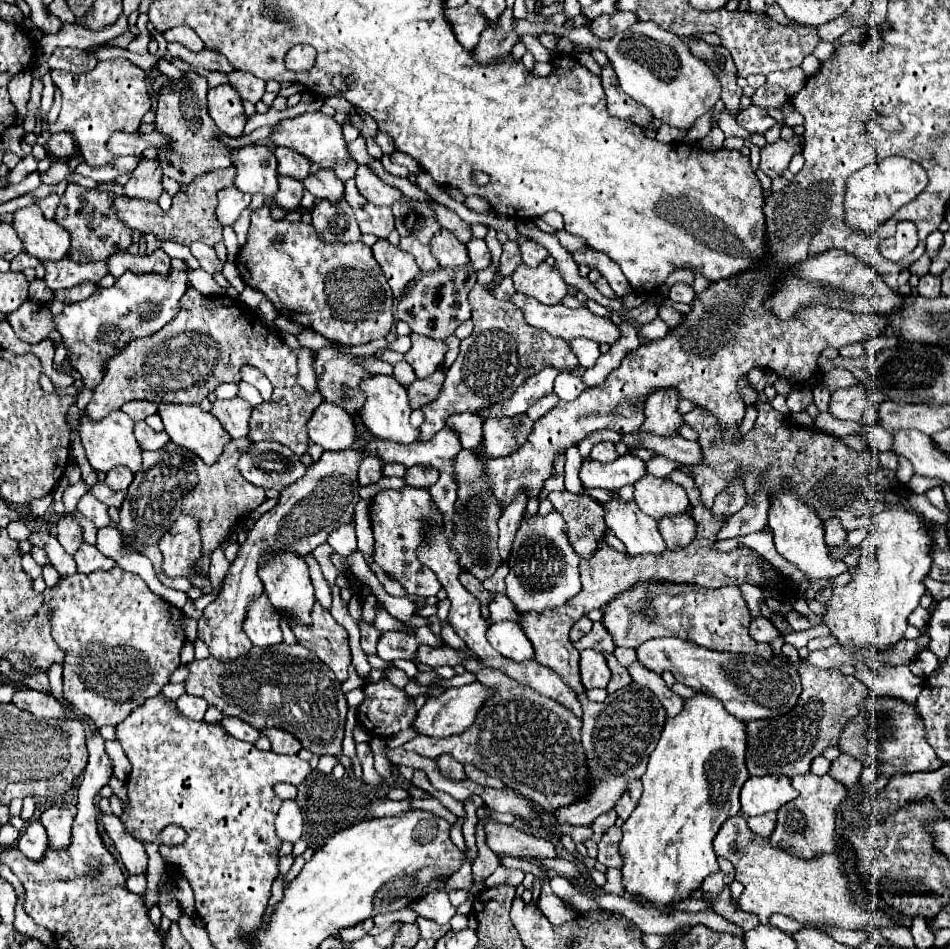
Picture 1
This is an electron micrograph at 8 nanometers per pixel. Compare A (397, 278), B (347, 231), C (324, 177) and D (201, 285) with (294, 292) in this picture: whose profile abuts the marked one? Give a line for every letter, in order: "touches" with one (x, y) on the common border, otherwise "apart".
A: touches (382, 274)
B: touches (332, 242)
C: apart
D: apart

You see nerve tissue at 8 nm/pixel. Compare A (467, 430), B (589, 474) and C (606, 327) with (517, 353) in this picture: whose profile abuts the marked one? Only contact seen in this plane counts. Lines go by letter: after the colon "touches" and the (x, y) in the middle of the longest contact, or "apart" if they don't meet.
A: touches (455, 413)
B: apart
C: touches (533, 325)

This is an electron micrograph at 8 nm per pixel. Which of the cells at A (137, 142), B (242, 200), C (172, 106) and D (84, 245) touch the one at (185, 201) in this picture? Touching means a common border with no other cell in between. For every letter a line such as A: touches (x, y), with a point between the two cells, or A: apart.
A: apart
B: touches (217, 203)
C: touches (205, 172)
D: touches (117, 215)

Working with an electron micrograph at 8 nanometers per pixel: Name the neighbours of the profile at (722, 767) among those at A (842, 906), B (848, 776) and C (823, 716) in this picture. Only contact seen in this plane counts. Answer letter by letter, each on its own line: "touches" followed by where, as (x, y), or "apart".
A: touches (717, 832)
B: apart
C: touches (745, 749)

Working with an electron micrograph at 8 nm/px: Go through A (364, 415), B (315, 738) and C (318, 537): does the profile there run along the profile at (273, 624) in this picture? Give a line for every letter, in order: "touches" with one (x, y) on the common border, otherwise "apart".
A: apart
B: touches (267, 646)
C: touches (245, 619)

